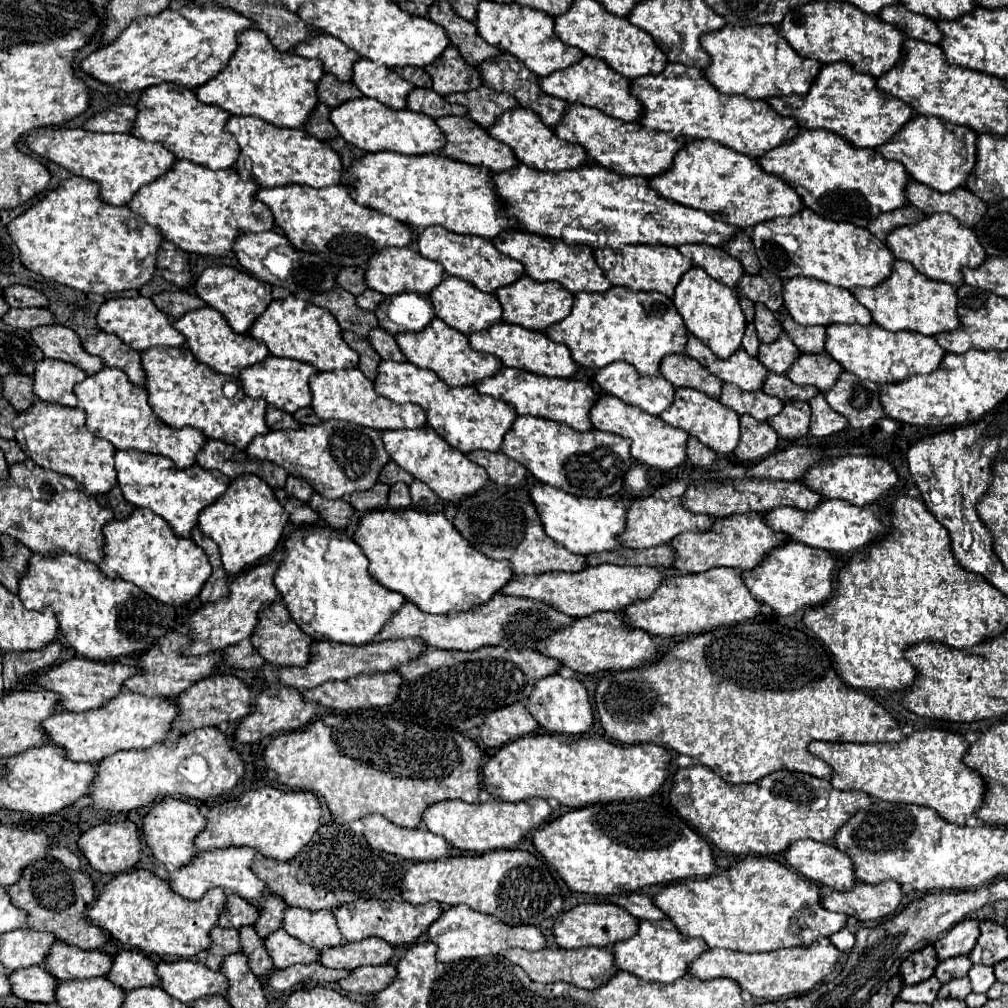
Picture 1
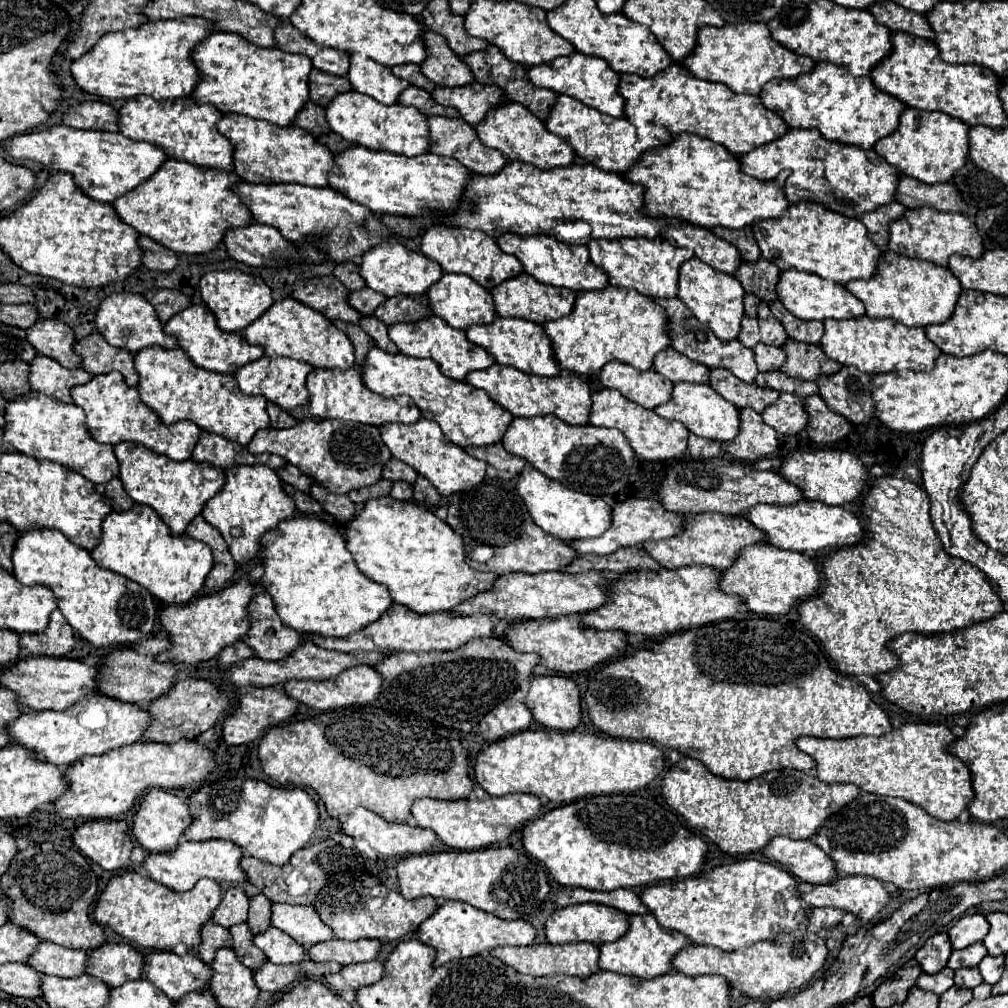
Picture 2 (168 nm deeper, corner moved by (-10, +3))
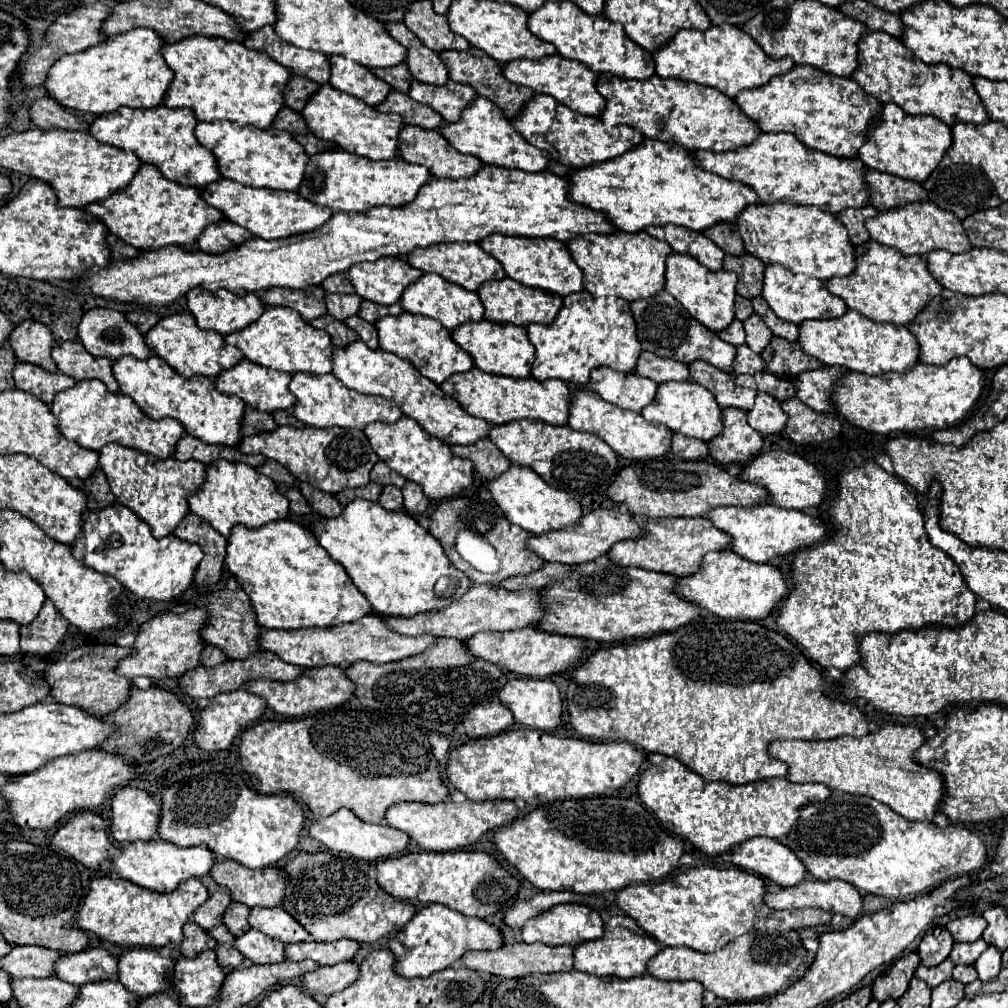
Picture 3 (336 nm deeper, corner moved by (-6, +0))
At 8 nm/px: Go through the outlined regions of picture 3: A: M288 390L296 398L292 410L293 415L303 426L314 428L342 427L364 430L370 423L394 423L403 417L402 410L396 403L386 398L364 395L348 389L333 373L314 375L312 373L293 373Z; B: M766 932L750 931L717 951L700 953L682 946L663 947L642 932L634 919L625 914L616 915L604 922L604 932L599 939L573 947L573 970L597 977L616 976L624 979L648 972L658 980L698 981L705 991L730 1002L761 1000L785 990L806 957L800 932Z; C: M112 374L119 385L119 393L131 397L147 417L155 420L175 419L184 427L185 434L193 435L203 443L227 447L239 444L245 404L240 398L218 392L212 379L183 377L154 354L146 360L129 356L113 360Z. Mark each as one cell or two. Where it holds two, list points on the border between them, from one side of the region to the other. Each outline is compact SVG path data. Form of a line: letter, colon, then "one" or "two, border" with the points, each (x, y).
A: one
B: two, border (663, 948), (645, 965), (646, 971)
C: one

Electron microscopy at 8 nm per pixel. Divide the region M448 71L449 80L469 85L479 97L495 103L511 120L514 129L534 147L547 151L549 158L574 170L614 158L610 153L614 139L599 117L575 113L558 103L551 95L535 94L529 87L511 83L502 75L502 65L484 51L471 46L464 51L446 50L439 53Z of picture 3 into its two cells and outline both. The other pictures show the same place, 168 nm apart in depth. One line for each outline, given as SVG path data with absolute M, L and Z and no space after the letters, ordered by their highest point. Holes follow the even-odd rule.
M471 46L464 51L441 51L439 56L443 60L444 66L446 66L449 80L472 87L477 96L485 97L491 103L495 103L508 120L517 118L518 114L521 114L521 109L525 106L525 103L529 102L535 95L529 87L520 86L505 79L505 76L502 75L502 65L477 47Z
M535 94L511 123L530 145L547 151L549 158L566 167L573 167L574 170L614 158L610 153L614 139L610 137L600 118L575 113L558 103L551 95Z

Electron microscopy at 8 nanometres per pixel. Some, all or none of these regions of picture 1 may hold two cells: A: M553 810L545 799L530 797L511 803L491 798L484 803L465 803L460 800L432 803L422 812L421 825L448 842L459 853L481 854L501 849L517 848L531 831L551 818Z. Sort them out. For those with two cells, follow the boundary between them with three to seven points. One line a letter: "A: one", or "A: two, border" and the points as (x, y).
A: one

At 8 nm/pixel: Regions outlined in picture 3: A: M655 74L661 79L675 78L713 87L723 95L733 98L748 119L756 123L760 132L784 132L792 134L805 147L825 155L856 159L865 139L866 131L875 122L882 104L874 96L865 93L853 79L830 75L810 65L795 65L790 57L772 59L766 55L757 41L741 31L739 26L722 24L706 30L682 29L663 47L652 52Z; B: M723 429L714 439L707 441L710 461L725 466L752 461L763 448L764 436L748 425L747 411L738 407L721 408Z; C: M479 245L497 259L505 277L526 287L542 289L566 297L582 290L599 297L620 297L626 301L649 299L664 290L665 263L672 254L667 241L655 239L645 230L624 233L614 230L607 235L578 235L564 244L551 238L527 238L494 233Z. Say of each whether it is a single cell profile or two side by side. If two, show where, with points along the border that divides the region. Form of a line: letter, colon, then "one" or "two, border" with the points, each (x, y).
A: two, border (794, 63), (791, 68), (782, 74), (776, 74), (760, 86), (744, 89), (733, 98)
B: one
C: two, border (566, 244), (565, 246), (570, 258), (581, 271), (584, 289)

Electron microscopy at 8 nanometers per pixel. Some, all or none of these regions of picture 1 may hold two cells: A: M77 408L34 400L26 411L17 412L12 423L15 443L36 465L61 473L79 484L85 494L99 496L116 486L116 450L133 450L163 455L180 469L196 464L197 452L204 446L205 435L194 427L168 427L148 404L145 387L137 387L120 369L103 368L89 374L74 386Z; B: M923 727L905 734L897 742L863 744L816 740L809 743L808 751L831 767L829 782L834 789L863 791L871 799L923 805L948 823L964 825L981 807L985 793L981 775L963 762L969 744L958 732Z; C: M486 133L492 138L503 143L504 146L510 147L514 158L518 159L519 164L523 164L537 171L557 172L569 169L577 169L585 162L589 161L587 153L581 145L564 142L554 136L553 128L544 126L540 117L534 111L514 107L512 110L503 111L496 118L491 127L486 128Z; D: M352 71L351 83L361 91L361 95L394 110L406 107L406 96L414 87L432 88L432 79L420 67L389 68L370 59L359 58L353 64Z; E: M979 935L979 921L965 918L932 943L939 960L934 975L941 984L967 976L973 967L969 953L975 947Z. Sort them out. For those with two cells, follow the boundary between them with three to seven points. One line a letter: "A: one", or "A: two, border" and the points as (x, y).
A: two, border (77, 408), (84, 414), (85, 426), (97, 436), (105, 438), (117, 449)
B: one
C: one
D: two, border (393, 68), (397, 74), (414, 86)
E: two, border (968, 955), (959, 954), (955, 957), (943, 958), (939, 961)

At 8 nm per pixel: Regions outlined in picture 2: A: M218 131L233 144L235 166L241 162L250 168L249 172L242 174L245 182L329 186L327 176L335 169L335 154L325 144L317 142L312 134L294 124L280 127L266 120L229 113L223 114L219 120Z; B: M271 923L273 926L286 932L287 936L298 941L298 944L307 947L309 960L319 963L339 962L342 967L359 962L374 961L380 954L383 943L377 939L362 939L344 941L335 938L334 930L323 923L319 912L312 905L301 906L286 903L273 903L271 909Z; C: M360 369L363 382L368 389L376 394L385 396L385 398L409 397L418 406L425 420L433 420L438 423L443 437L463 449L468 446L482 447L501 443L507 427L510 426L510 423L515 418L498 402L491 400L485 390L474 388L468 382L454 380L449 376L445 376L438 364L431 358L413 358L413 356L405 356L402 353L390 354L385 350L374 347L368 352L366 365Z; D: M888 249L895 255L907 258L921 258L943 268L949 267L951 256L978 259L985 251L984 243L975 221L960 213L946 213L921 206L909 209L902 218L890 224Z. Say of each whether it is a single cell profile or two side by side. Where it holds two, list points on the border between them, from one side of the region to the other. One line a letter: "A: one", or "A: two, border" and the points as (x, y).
A: one
B: two, border (334, 938), (313, 943), (307, 947)
C: one
D: one

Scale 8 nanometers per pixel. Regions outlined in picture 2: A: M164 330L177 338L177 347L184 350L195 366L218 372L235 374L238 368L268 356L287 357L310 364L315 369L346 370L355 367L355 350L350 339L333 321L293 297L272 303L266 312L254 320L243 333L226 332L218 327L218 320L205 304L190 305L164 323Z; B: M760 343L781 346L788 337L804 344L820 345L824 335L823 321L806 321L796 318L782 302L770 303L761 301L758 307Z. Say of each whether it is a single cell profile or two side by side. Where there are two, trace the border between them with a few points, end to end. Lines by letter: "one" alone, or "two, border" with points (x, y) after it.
A: two, border (243, 333), (243, 336), (248, 341), (260, 346), (265, 354)
B: two, border (769, 305), (770, 311), (788, 336)

